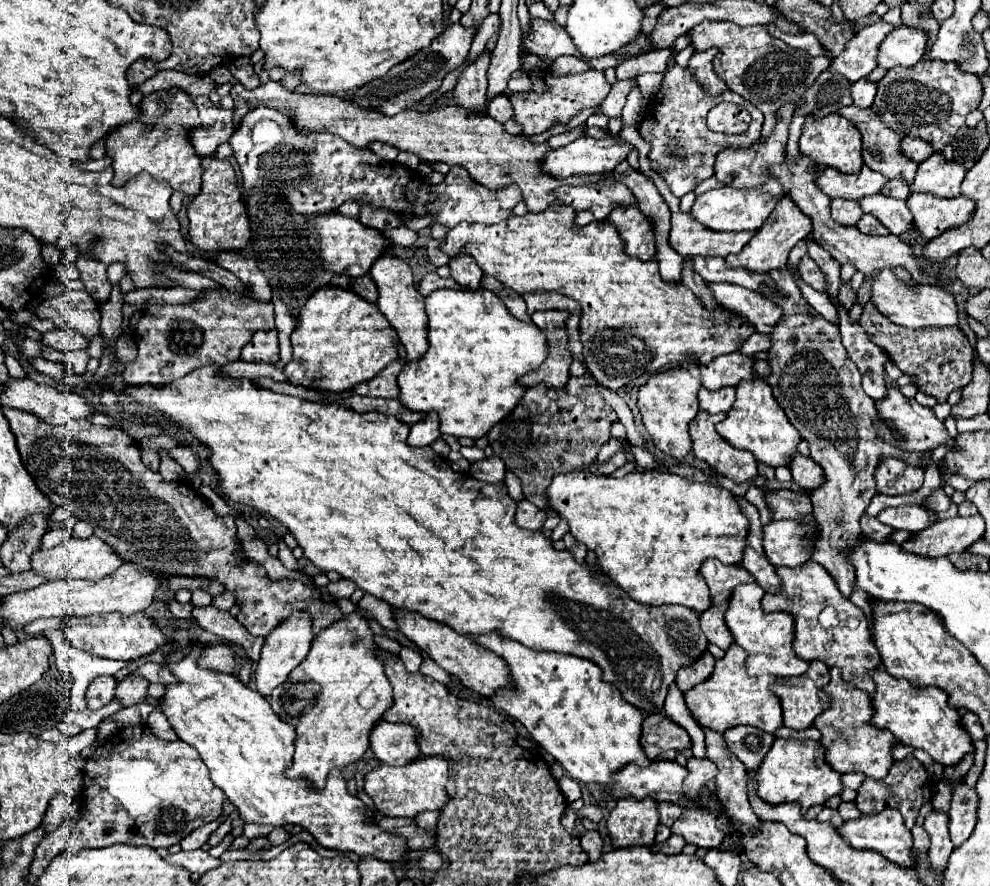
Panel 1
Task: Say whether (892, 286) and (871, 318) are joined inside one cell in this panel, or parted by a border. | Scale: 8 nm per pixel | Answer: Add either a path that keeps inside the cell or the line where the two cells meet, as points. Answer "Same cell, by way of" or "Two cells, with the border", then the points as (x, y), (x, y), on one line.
Two cells, with the border (871, 301), (875, 303), (881, 314), (884, 314), (891, 322), (899, 326), (912, 329), (932, 327), (959, 328)

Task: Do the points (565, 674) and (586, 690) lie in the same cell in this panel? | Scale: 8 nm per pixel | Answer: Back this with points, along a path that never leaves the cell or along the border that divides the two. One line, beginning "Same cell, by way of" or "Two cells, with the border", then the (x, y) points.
Same cell, by way of (573, 685)

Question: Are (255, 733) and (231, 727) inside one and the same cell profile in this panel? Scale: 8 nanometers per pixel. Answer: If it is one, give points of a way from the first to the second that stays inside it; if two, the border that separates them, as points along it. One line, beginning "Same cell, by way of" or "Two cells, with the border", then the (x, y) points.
Same cell, by way of (243, 727)

